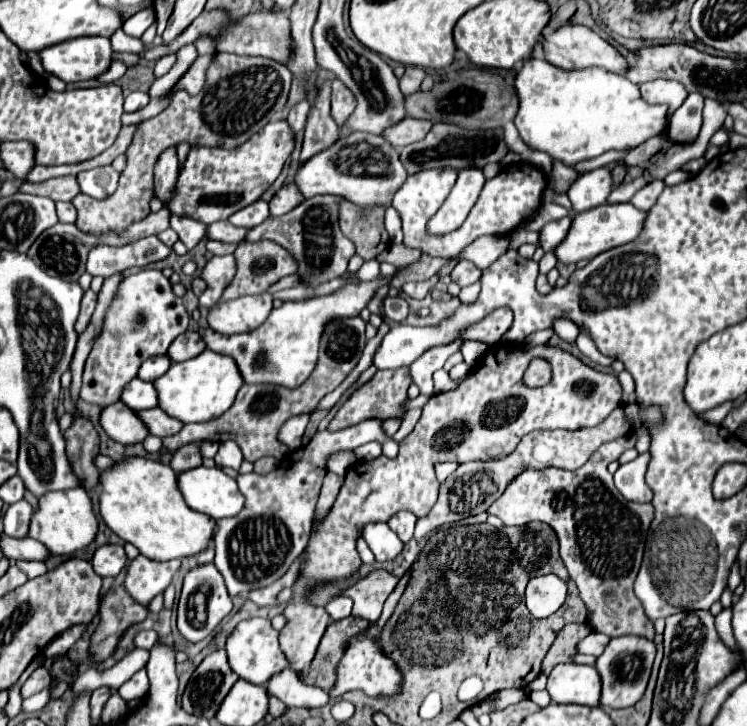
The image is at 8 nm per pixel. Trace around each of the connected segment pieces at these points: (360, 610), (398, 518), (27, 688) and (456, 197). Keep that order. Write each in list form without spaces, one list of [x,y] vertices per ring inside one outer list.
[[[379,568],[379,570],[369,572],[361,580],[357,580],[353,586],[341,590],[339,594],[353,598],[355,616],[375,622],[383,610],[387,596],[395,590],[397,582],[399,582],[399,576],[391,574],[389,570]]]
[[[397,512],[389,518],[389,528],[399,536],[399,540],[403,544],[407,544],[411,538],[413,538],[413,528],[415,528],[415,522],[417,522],[417,516],[411,514],[411,512]]]
[[[41,666],[41,668],[37,668],[37,670],[27,678],[27,682],[23,684],[21,694],[23,694],[23,698],[29,698],[29,696],[37,694],[39,690],[43,690],[43,688],[49,686],[49,684],[51,684],[51,676],[49,676],[49,672]]]
[[[483,168],[461,170],[451,194],[437,210],[437,214],[431,218],[431,222],[427,224],[427,230],[431,234],[447,234],[459,228],[465,222],[469,210],[475,206],[483,184],[485,184]]]

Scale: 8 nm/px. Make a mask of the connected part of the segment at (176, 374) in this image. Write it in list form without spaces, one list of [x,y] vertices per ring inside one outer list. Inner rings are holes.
[[[203,350],[199,356],[173,364],[161,378],[153,382],[157,390],[159,408],[165,410],[171,418],[177,418],[183,424],[191,422],[209,422],[219,418],[231,408],[235,396],[243,384],[243,378],[233,362],[233,358]]]

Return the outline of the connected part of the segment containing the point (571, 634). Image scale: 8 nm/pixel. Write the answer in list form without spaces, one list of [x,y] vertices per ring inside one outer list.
[[[567,624],[555,638],[551,650],[547,652],[545,660],[543,660],[543,674],[549,676],[549,672],[561,664],[561,662],[571,662],[573,656],[577,654],[575,644],[585,638],[591,632],[591,628],[587,624]]]

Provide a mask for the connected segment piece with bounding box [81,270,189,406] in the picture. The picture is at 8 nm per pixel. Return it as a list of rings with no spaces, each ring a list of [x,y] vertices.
[[[141,270],[125,276],[103,318],[103,330],[95,338],[91,354],[85,362],[81,398],[85,402],[107,406],[121,400],[121,390],[137,376],[141,362],[151,356],[167,354],[171,342],[187,330],[189,314],[173,294],[171,282],[159,270]]]

